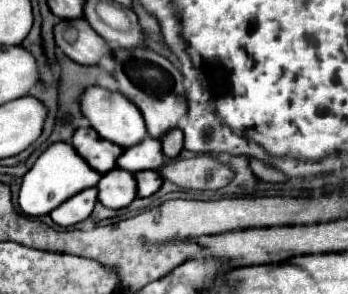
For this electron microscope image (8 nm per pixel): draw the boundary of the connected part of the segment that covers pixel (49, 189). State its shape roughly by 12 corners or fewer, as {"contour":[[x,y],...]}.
{"contour":[[55,142],[23,176],[19,208],[49,214],[97,186],[71,144]]}

